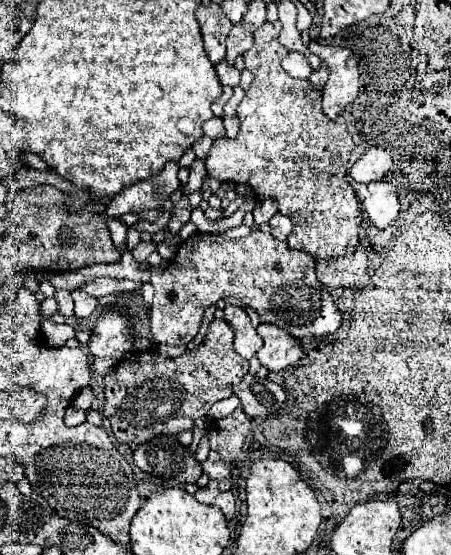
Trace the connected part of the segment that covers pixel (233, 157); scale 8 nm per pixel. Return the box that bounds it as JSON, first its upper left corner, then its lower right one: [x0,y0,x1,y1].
[205,21,363,277]

